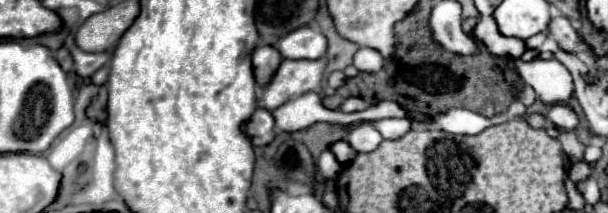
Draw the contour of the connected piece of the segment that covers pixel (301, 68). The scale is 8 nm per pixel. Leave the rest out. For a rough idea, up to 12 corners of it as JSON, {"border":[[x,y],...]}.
{"border":[[327,57],[283,61],[259,105],[273,111],[317,91]]}

